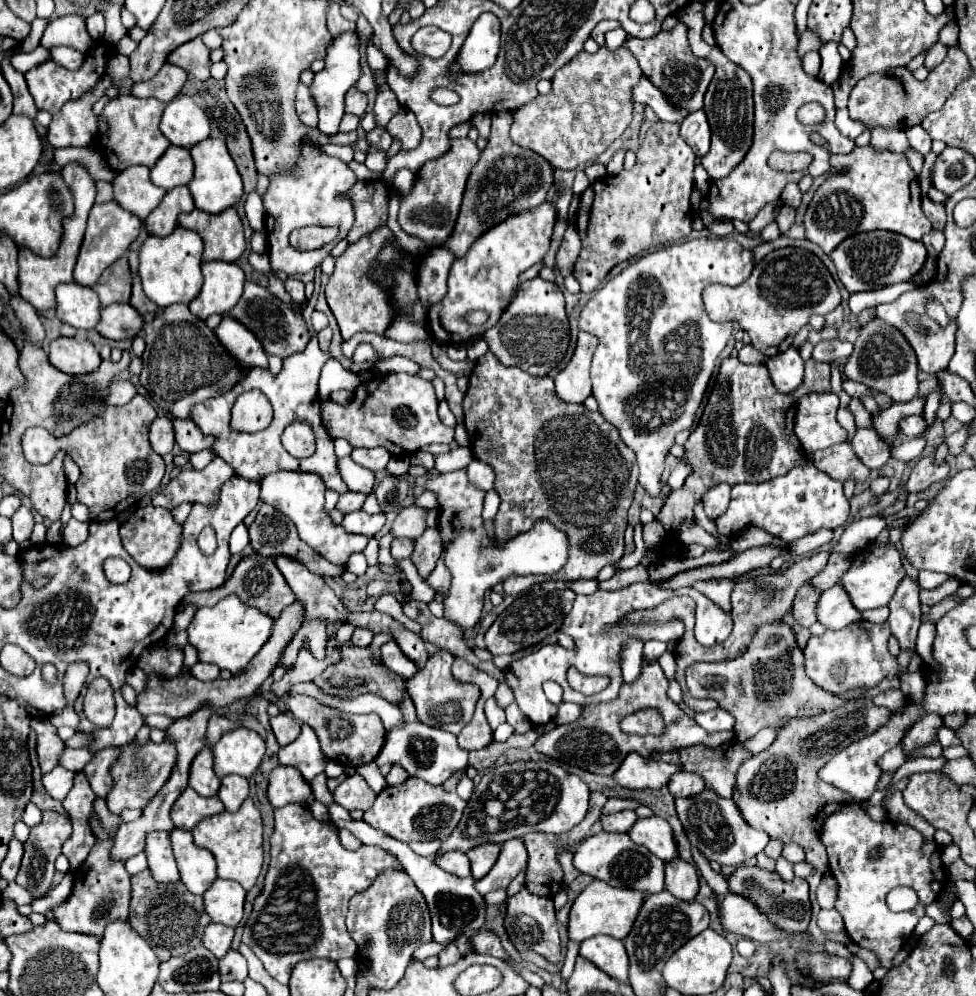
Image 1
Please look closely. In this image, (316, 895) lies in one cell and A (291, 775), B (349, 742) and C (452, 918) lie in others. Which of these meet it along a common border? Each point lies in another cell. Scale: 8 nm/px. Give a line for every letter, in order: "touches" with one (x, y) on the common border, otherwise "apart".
A: touches (292, 803)
B: apart
C: touches (386, 853)

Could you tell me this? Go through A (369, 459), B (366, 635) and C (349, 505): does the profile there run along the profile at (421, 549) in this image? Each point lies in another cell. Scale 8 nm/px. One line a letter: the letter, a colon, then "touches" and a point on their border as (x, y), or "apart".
A: apart
B: apart
C: apart

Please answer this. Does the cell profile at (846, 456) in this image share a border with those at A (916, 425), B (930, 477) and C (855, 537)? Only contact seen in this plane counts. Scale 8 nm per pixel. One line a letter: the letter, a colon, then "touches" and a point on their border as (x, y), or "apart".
A: apart
B: apart
C: apart

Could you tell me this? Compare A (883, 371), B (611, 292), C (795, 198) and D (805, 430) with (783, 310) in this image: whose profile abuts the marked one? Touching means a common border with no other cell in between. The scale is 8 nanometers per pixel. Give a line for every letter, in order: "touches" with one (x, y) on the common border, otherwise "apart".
A: apart
B: touches (726, 284)
C: apart
D: apart

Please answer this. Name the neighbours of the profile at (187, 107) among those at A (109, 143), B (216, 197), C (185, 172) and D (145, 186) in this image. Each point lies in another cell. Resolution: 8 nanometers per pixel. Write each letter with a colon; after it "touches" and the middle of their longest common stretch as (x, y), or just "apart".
A: touches (160, 128)
B: touches (199, 141)
C: touches (180, 146)
D: apart

